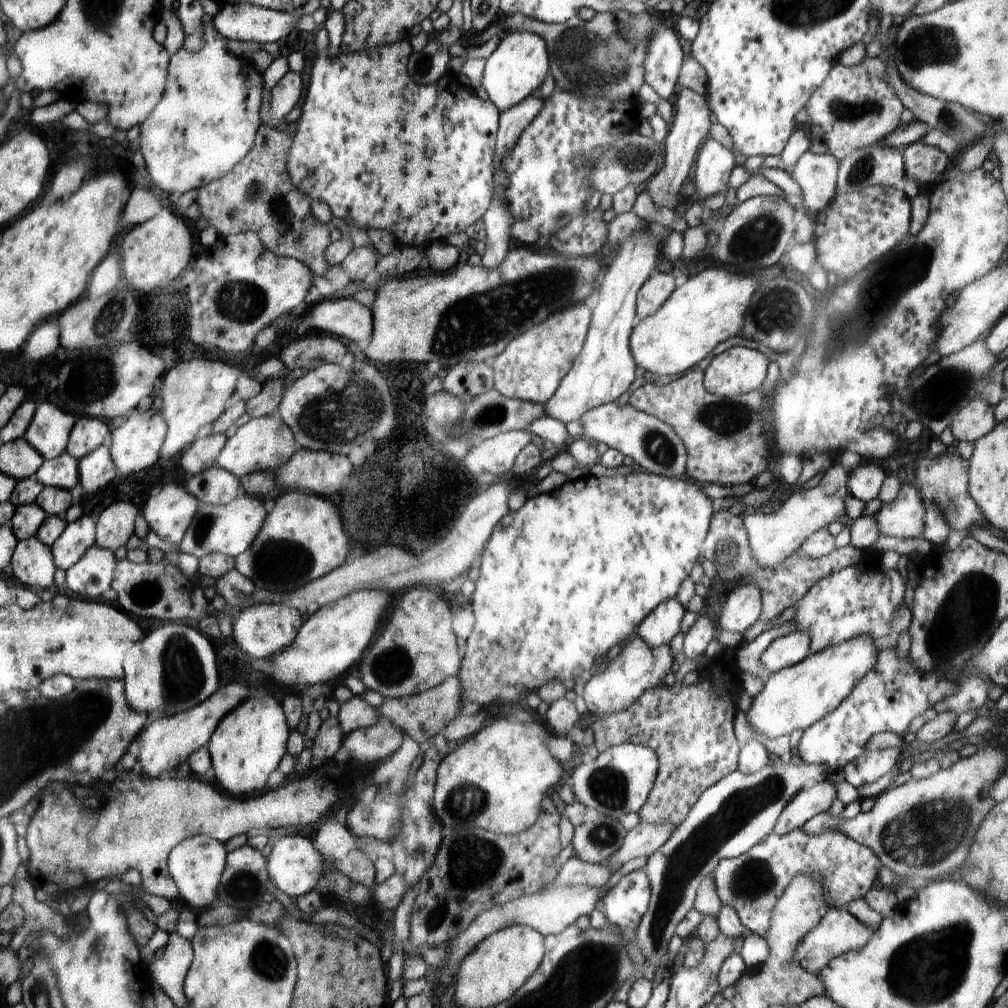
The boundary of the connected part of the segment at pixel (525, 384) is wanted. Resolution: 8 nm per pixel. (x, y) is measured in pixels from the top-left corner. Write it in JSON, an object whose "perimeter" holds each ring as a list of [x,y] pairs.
{"perimeter":[[[585,303],[565,308],[512,340],[502,354],[489,362],[494,371],[496,390],[511,399],[541,405],[551,399],[559,389],[560,381],[568,374],[573,360],[583,350],[592,313],[593,310]]]}

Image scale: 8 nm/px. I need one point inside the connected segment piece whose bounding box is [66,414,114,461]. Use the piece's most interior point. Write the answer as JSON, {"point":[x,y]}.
{"point":[90,433]}

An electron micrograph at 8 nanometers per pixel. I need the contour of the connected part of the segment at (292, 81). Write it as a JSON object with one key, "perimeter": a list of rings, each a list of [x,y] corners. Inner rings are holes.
{"perimeter":[[[289,70],[271,90],[271,110],[278,120],[284,120],[284,116],[290,110],[294,110],[296,104],[300,102],[300,92],[302,92],[302,86],[304,86],[300,75]]]}

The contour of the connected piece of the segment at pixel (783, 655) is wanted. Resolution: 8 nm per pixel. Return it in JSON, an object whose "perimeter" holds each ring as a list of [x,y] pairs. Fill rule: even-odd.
{"perimeter":[[[787,632],[768,645],[762,653],[761,663],[770,674],[794,666],[808,656],[810,643],[806,633]]]}

